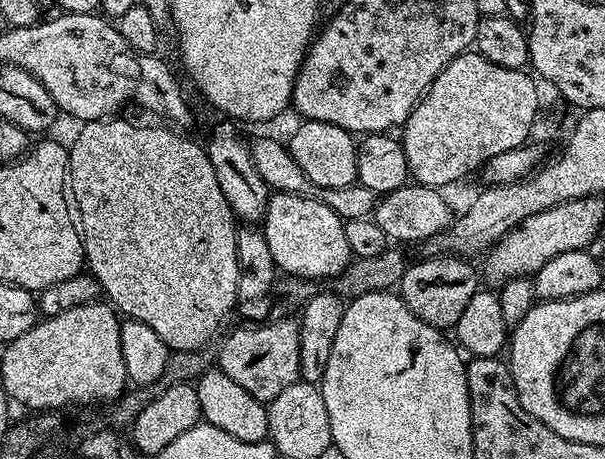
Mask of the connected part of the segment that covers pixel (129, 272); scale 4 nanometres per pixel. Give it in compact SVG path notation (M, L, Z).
M120 119L83 122L68 149L68 180L66 185L70 190L75 212L78 214L78 228L84 243L84 260L87 272L98 279L103 296L125 318L146 323L146 327L155 331L162 338L162 343L168 345L169 350L205 348L211 342L208 340L215 335L216 328L223 323L224 316L236 309L236 292L238 291L237 218L232 212L230 203L226 203L226 195L222 195L222 187L218 187L218 175L214 175L214 167L210 167L208 150L201 142L199 145L198 142L191 141L186 134L175 133L174 130L167 129L167 127L172 127L164 123L156 123L160 125L135 125L132 121L116 120Z

